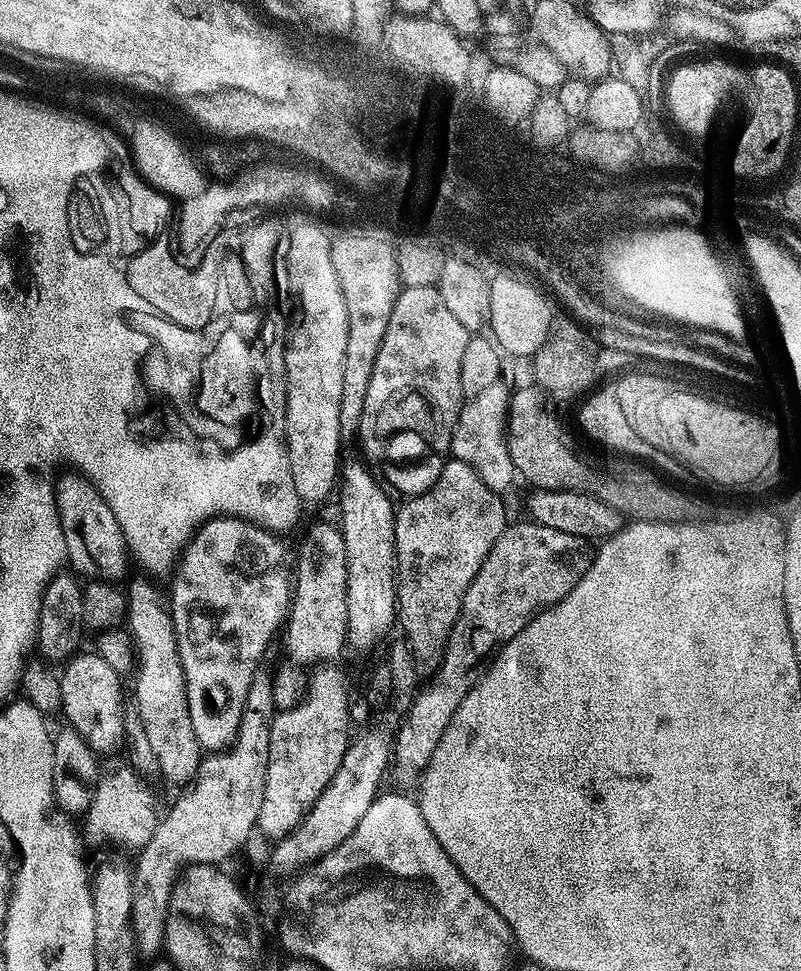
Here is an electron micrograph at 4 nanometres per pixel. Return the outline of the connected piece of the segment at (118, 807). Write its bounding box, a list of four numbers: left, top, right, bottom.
[83,766,162,850]

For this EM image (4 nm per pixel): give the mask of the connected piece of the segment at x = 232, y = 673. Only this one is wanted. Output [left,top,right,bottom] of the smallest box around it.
[170,516,294,750]

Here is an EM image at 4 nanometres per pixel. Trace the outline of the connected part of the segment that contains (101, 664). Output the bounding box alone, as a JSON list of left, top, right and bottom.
[59,650,123,750]

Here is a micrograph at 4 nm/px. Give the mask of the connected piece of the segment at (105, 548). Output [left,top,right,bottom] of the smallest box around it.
[54,470,130,581]

